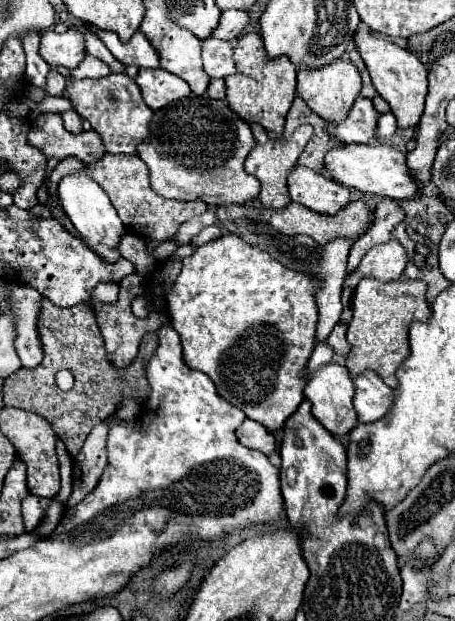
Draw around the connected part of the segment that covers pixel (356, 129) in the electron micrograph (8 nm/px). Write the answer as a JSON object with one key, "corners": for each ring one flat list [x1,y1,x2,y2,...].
{"corners":[[359,96,343,122,327,122,327,132,341,144,367,144,375,138,377,118,371,100]]}

